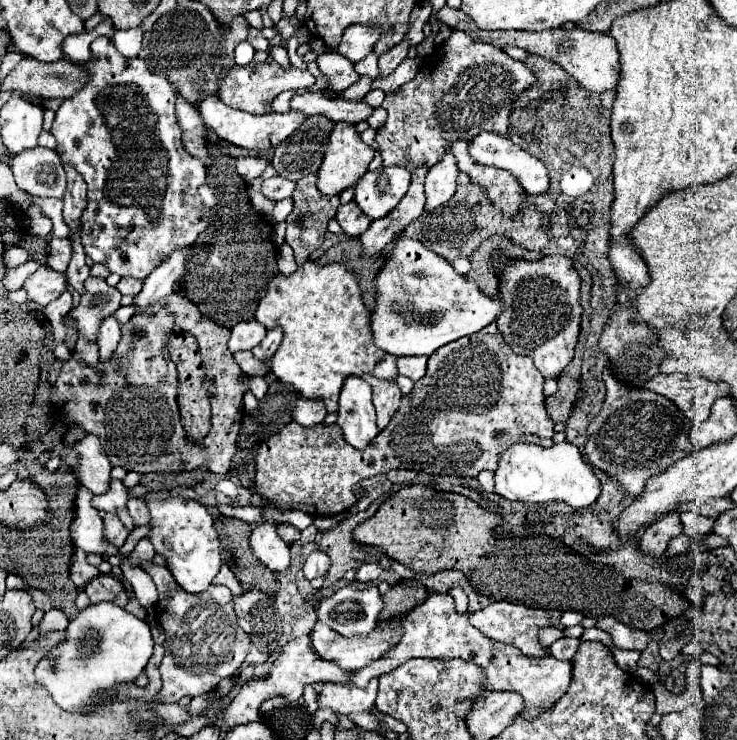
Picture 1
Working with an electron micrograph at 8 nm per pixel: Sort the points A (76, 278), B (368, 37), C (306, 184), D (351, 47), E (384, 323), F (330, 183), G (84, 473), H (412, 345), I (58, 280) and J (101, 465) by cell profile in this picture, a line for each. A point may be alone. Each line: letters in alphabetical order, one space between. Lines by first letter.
A
B D
C
E H
F
G J
I

